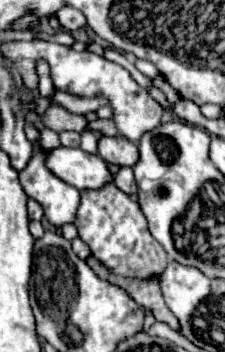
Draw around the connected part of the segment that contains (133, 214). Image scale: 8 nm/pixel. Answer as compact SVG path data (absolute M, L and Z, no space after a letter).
M106 184L100 190L82 192L82 200L76 212L74 226L78 228L80 238L90 246L92 254L102 260L110 270L122 276L148 278L166 268L166 252L158 240L148 230L146 216L140 206L130 200L128 194L120 192L114 184Z

